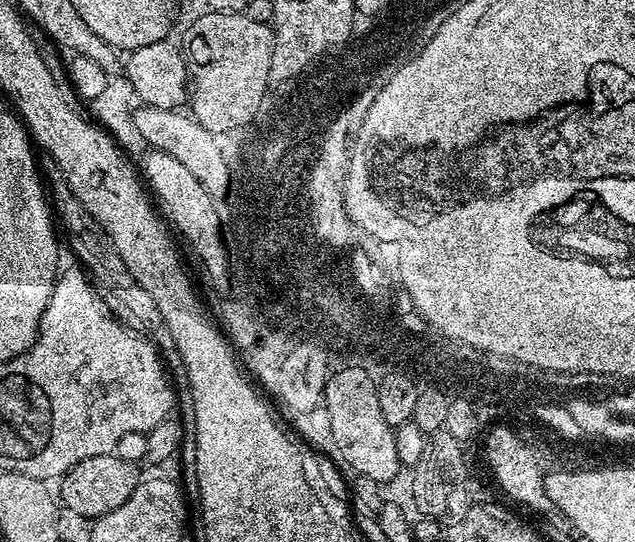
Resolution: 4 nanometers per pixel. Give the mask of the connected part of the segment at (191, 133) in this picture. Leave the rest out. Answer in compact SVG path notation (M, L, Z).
M141 104L133 109L134 126L139 130L141 140L149 143L150 149L159 152L169 152L199 182L204 188L218 190L217 188L230 187L229 175L227 174L226 149L222 141L211 130L203 130L196 118L185 110L172 108L152 108L150 104Z

